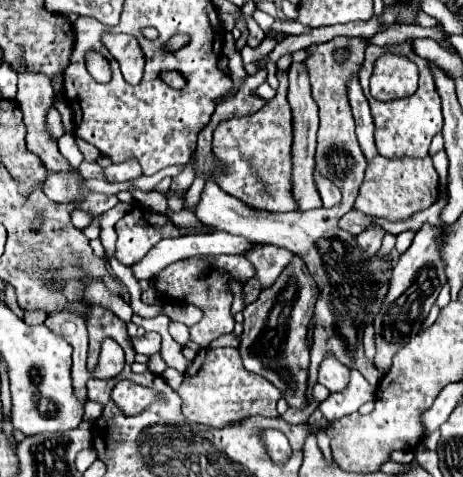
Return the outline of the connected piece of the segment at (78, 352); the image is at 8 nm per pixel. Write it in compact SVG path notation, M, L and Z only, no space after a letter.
M55 312L49 314L45 320L45 326L65 338L71 346L73 346L73 368L71 368L71 380L73 380L73 388L75 388L75 396L79 400L87 400L87 380L89 380L89 372L85 368L85 360L87 360L87 328L81 316L71 314L71 312Z

